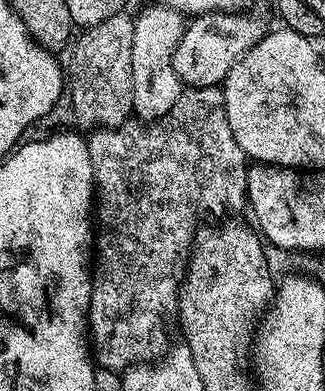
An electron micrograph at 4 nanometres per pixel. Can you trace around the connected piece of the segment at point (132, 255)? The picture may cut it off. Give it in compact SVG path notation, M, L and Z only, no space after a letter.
M220 86L191 87L182 90L179 101L161 119L152 121L130 121L118 127L99 127L90 130L87 135L91 169L93 170L93 186L95 188L95 262L92 264L93 292L89 302L89 335L91 336L91 355L97 367L106 367L118 373L124 373L139 363L156 360L166 350L165 318L176 308L179 298L179 263L177 258L192 248L198 234L197 218L201 215L201 203L213 215L221 215L224 211L245 211L247 196L247 157L243 149L239 149L239 141L235 141L235 133L231 133L231 125L227 121L225 93Z

